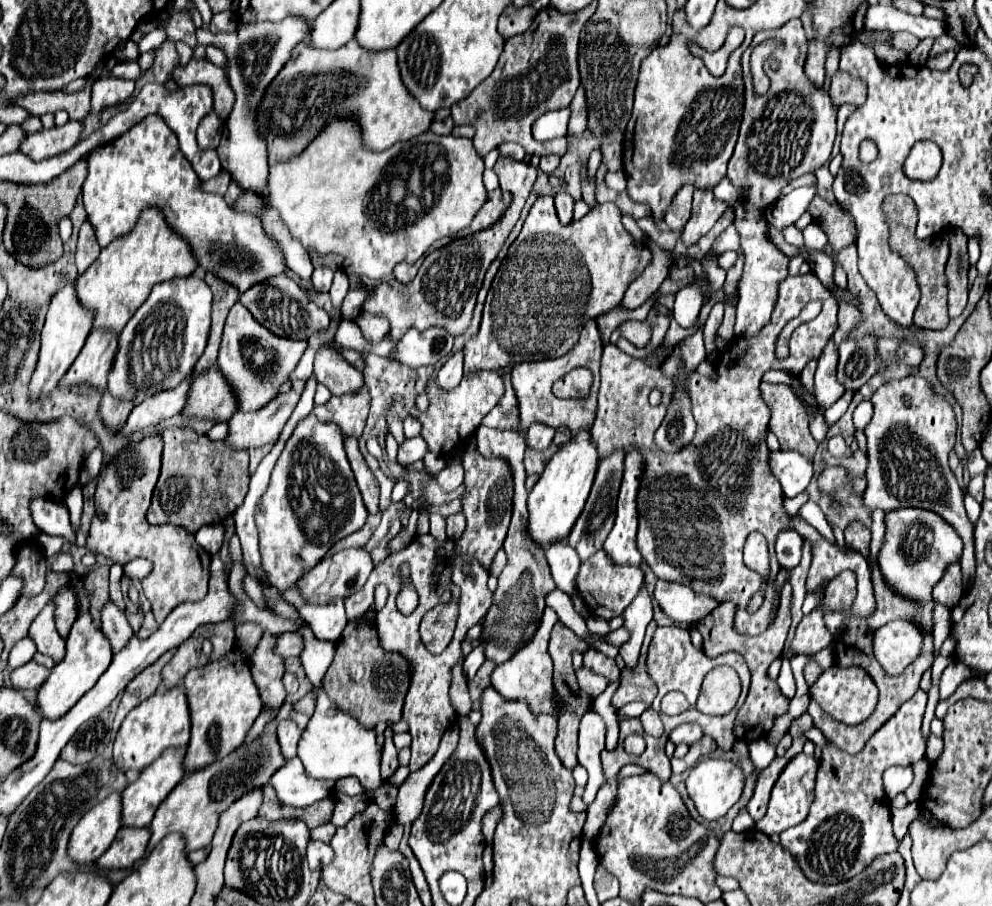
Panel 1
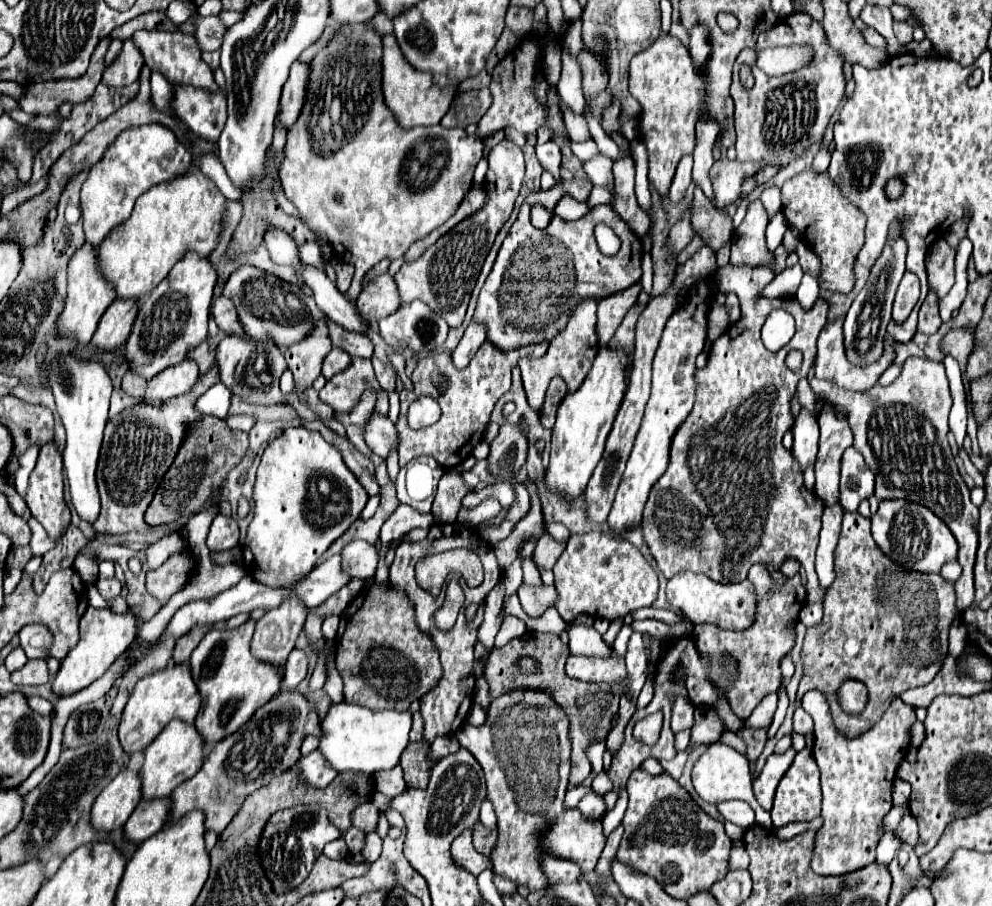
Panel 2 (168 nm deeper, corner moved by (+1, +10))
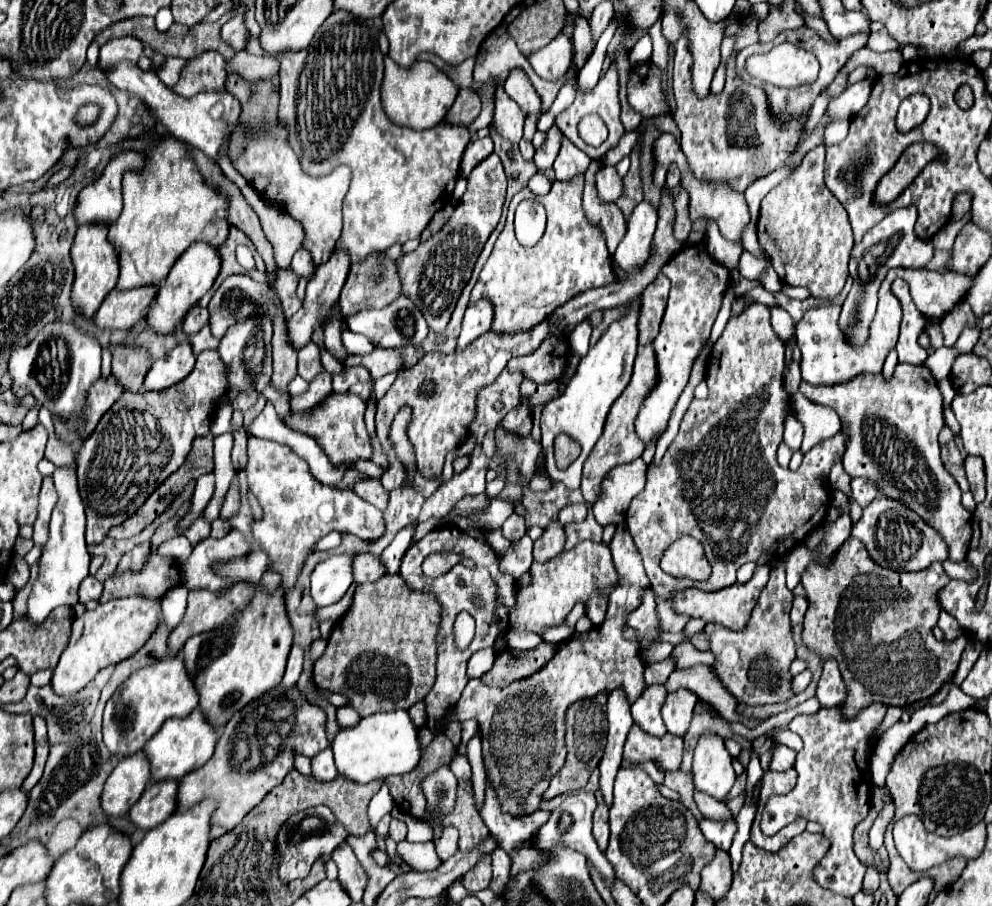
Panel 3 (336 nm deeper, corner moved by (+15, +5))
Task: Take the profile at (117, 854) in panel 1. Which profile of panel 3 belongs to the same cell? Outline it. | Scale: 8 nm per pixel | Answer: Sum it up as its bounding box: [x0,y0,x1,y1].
[130,782,176,830]

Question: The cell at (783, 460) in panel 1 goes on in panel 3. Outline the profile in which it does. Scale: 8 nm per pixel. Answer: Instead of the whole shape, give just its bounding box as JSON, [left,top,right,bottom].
[784,414,802,452]

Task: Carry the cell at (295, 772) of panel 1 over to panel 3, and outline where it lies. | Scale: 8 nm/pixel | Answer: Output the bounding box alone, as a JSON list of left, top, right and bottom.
[312,750,336,780]

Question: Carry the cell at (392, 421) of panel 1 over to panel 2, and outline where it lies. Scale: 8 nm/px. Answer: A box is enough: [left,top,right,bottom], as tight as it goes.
[320,357,384,411]

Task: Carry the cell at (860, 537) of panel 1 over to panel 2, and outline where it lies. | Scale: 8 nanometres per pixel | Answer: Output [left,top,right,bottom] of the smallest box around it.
[798,513,958,737]

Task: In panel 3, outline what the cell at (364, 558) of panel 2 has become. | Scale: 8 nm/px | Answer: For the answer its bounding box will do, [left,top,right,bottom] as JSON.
[352,552,384,584]

